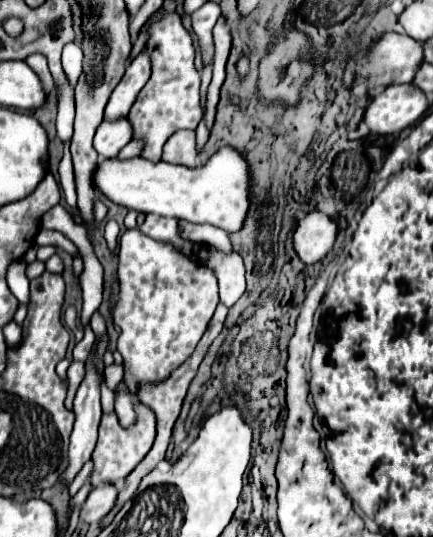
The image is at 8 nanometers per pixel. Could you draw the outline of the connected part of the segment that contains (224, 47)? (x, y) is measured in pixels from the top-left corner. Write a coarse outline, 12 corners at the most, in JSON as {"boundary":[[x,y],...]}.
{"boundary":[[224,18],[214,26],[214,76],[208,88],[206,124],[214,120],[214,106],[224,82],[230,54],[230,34]]}

